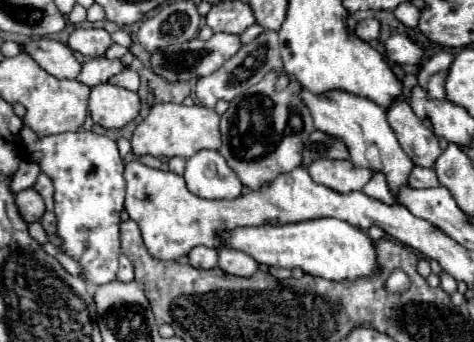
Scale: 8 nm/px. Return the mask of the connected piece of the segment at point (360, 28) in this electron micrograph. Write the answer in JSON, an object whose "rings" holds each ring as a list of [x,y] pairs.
{"rings":[[[368,18],[368,20],[362,20],[358,26],[356,26],[356,36],[364,42],[370,42],[374,38],[378,38],[380,34],[380,22],[374,20],[374,18]]]}

